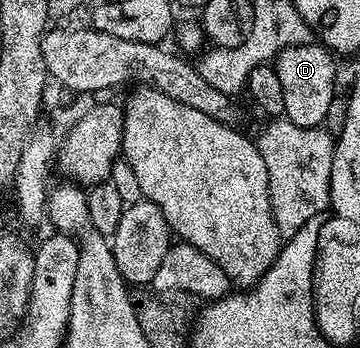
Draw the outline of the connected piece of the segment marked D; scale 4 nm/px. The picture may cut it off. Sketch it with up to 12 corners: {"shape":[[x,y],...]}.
{"shape":[[289,47],[275,67],[286,119],[320,127],[337,96],[334,55]]}

